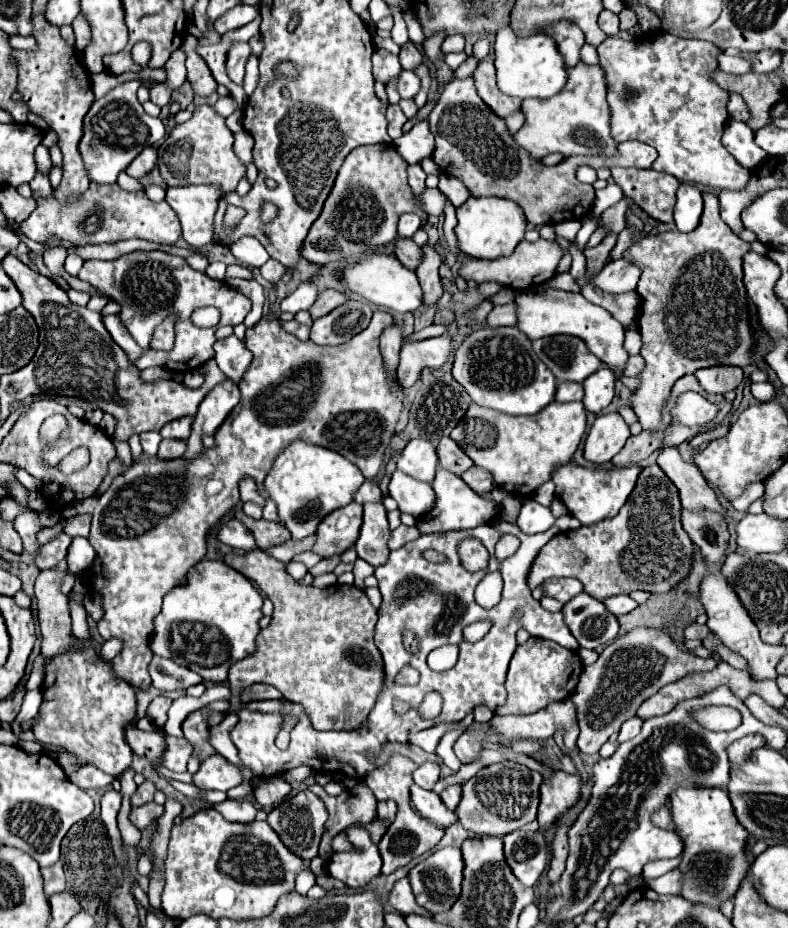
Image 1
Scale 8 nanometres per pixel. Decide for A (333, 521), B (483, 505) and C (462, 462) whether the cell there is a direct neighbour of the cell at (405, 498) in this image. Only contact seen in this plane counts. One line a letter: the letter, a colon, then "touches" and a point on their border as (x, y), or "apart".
A: apart
B: touches (433, 503)
C: apart

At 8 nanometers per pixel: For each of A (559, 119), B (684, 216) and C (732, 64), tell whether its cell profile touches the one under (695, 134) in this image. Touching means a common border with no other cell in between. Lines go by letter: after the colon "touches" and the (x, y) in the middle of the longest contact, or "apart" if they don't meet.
A: touches (607, 104)
B: touches (688, 182)
C: touches (717, 60)

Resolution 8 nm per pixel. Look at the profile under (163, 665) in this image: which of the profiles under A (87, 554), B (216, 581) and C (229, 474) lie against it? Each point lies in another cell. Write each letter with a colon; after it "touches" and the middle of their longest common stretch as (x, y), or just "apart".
A: apart
B: touches (180, 664)
C: touches (149, 671)

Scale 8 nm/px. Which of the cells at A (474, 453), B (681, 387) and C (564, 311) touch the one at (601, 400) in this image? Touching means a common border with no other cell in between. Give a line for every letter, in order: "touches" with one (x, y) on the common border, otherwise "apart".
A: touches (583, 406)
B: apart
C: touches (610, 370)

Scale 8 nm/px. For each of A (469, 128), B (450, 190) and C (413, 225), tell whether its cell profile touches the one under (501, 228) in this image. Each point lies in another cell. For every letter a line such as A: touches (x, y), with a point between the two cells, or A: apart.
A: touches (504, 198)
B: touches (463, 203)
C: apart

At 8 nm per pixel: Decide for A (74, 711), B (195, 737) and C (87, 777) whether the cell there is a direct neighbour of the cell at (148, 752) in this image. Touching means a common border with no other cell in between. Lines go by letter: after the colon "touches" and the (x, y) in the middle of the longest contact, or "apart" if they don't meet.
A: touches (127, 739)
B: apart
C: apart

